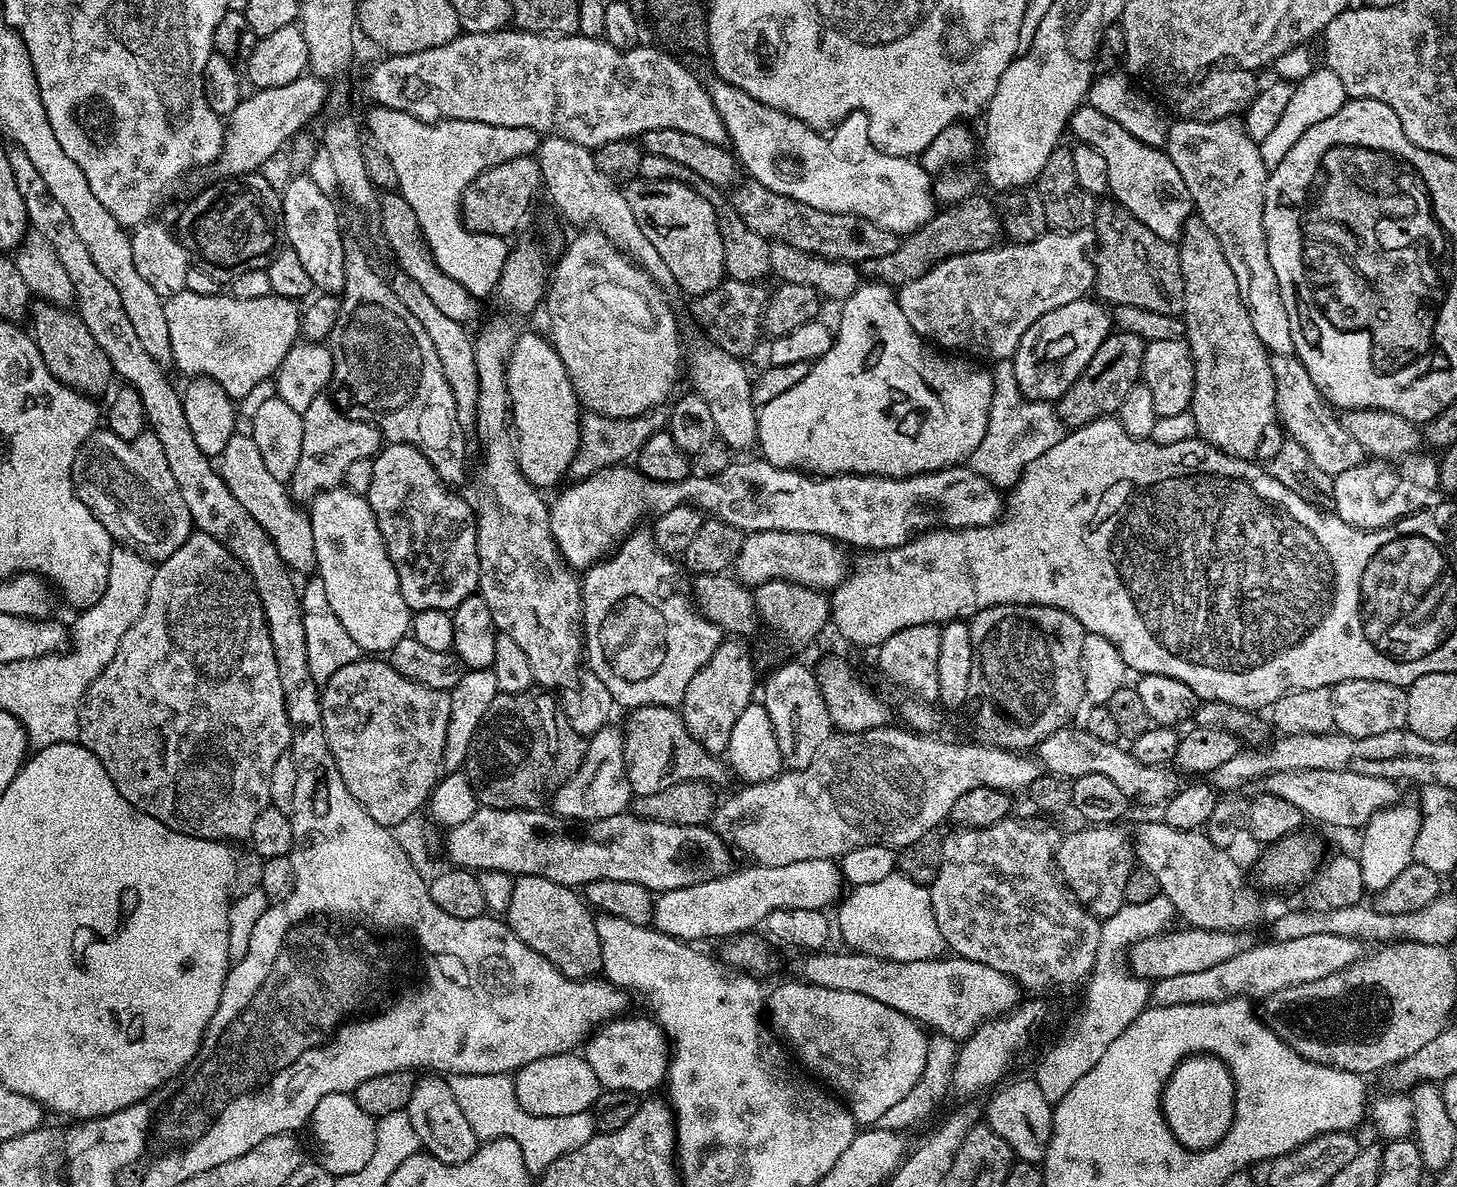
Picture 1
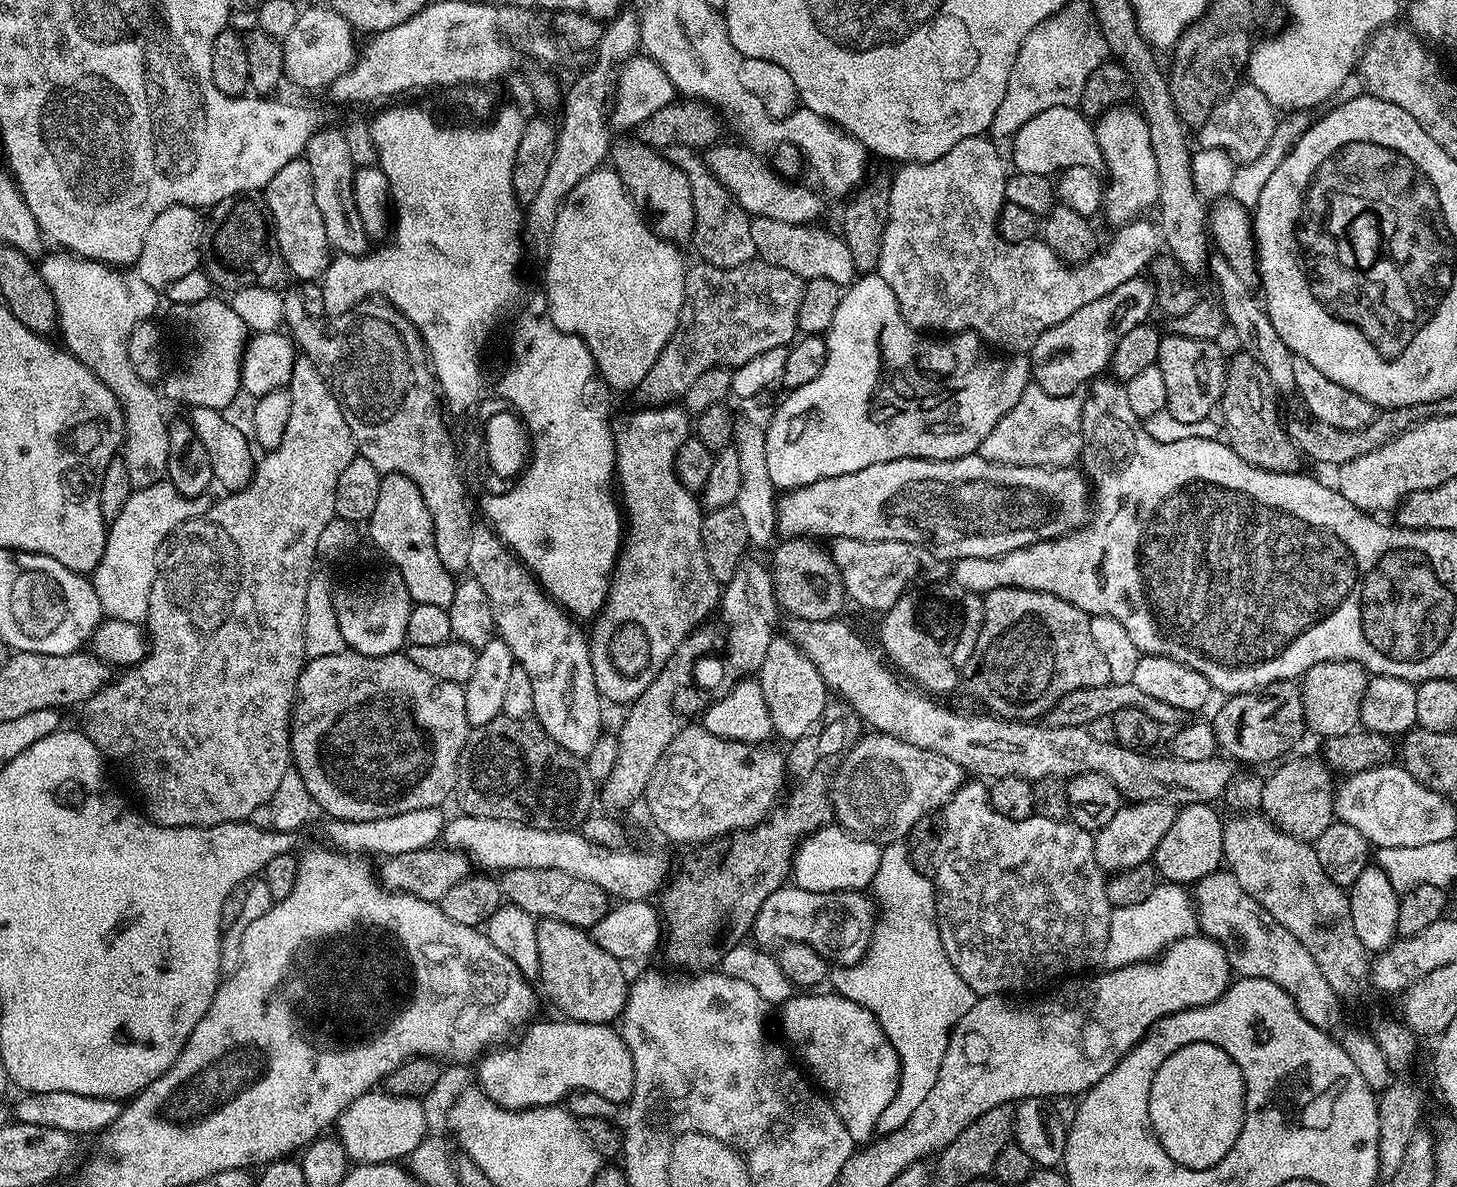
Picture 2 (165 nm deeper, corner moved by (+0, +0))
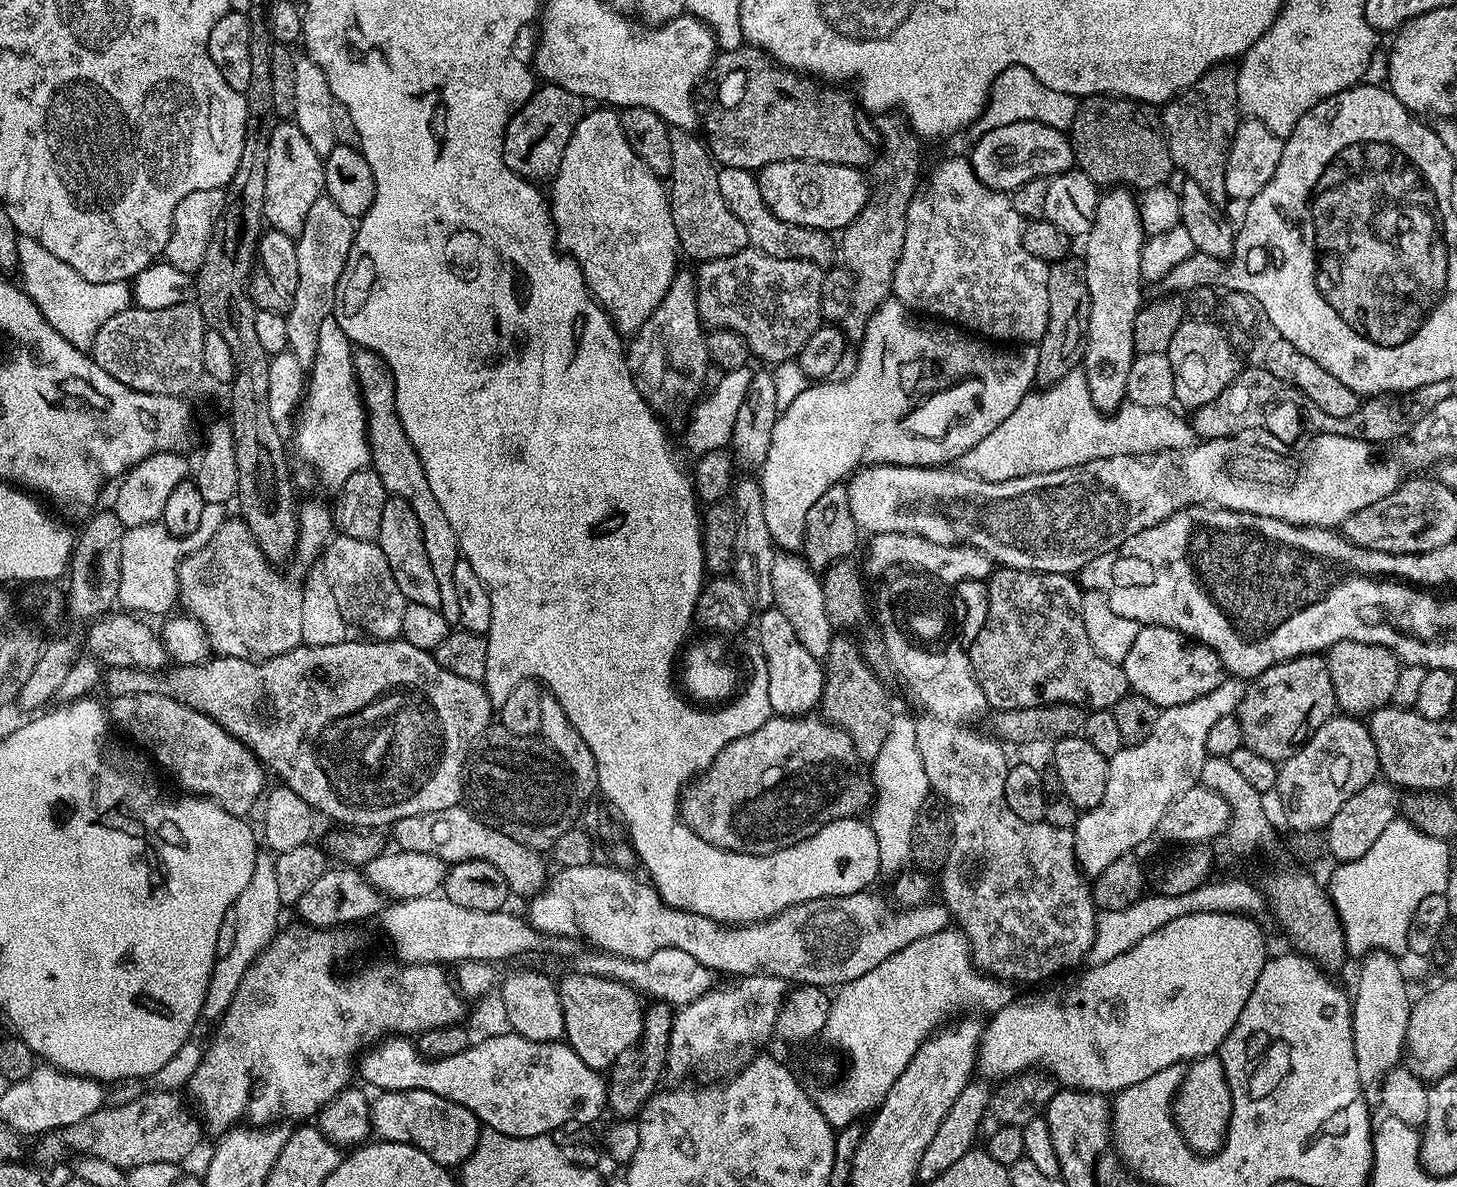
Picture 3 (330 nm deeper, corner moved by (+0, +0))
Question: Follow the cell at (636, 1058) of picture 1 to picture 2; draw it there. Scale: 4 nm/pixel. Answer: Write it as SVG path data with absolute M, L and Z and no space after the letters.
M567 1018L555 1019L544 1020L541 1024L529 1023L519 1039L512 1042L517 1044L509 1043L507 1046L497 1047L479 1057L475 1065L475 1083L478 1088L495 1103L511 1109L559 1105L565 1097L576 1092L600 1094L619 1106L627 1102L632 1096L632 1055L623 1035L617 1029L615 1032L615 1027L606 1024L587 1024Z

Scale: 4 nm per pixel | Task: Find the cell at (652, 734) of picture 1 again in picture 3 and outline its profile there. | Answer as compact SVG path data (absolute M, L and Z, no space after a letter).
M773 714L768 717L763 726L754 730L754 734L746 734L742 738L730 742L720 751L718 758L714 758L714 762L710 762L708 769L700 773L684 789L684 795L680 798L680 819L690 830L694 830L694 834L698 834L698 838L702 838L719 848L725 848L727 852L738 852L742 856L769 856L771 852L777 852L783 848L797 847L806 838L821 835L824 828L832 820L851 820L859 817L861 815L860 811L864 807L865 811L874 800L872 781L865 773L864 776L860 773L860 768L862 768L862 761L856 756L850 738L842 729L834 727L833 724L829 724L827 720L816 714L809 714L803 718Z

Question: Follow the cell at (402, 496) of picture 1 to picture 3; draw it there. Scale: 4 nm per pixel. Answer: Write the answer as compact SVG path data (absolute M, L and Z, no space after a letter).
M389 495L382 510L378 543L382 554L386 554L386 562L390 562L390 570L398 582L398 590L402 590L404 599L410 604L439 608L438 582L434 582L434 570L430 570L430 558L426 558L426 546L422 542L422 526L418 526L414 510L402 498Z

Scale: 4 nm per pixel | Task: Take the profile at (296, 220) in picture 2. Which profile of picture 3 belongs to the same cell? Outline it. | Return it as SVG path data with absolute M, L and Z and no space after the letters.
M294 122L277 123L274 134L270 138L270 162L266 162L266 202L264 203L265 221L275 231L298 238L302 234L302 228L306 226L306 216L310 214L310 208L315 200L320 199L324 192L324 161L306 142L306 134L298 130Z

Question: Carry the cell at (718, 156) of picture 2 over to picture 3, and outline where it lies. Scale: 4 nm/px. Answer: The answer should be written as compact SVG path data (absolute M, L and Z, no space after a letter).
M809 160L770 162L758 172L762 198L766 202L766 206L770 206L770 210L774 214L778 214L778 218L782 218L782 222L794 222L794 226L820 228L829 234L839 233L847 228L850 222L854 222L854 218L858 218L862 206L866 206L868 201L869 181L866 179L865 173L863 176L858 169L852 167L851 163L827 164Z

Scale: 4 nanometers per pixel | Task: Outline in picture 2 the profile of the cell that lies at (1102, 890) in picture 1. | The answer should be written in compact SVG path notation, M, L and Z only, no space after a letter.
M1142 800L1125 803L1114 814L1114 818L1094 836L1094 854L1098 866L1105 873L1121 872L1130 866L1147 864L1153 859L1155 848L1166 837L1166 832L1174 824L1178 808L1167 800Z

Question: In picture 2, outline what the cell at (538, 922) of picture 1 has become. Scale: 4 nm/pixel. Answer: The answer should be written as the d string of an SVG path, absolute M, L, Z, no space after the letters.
M541 919L539 921L539 923L537 923L536 925L536 933L538 934L538 962L540 963L540 975L538 977L538 984L539 987L542 989L543 992L543 988L544 987L544 992L546 995L548 995L548 1000L550 1003L553 1004L554 1007L557 1008L559 1013L559 1015L561 1017L567 1018L569 1020L577 1020L578 1022L586 1022L587 1024L606 1024L606 1025L611 1025L613 1022L619 1021L621 1019L621 1017L623 1017L624 1015L624 1007L626 1006L626 1002L628 1001L628 986L630 983L629 977L624 977L624 968L625 965L618 959L618 958L614 958L614 954L606 954L606 950L602 950L602 946L598 946L597 944L595 944L592 941L591 935L589 935L589 933L587 931L585 931L585 929L583 928L575 928L574 925L572 924L567 924L566 922L562 922L561 920L545 920L545 919Z

